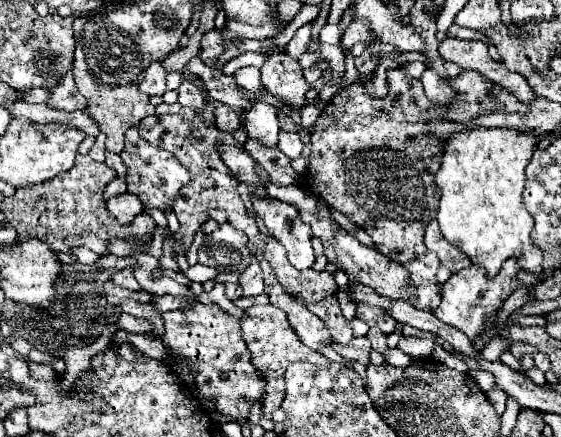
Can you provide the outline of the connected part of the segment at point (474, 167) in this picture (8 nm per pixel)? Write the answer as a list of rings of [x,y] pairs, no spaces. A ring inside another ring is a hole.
[[[475,126],[443,140],[441,166],[435,174],[435,186],[441,194],[437,222],[443,236],[465,252],[473,264],[483,266],[489,278],[499,272],[509,256],[521,258],[521,268],[527,272],[519,272],[519,280],[527,286],[537,284],[535,274],[543,264],[539,248],[529,238],[533,218],[523,206],[525,166],[531,162],[535,146],[537,136],[531,136],[531,132]]]

